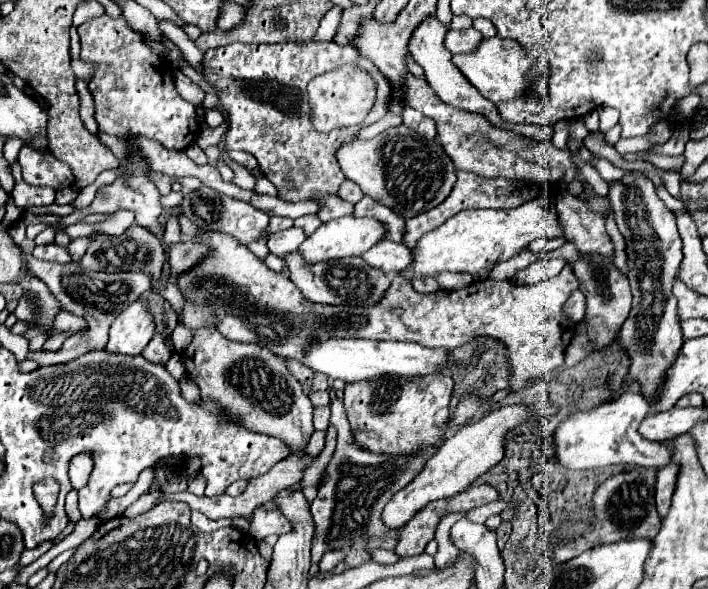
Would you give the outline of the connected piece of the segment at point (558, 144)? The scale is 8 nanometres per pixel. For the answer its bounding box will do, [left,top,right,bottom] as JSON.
[553,120,569,148]

